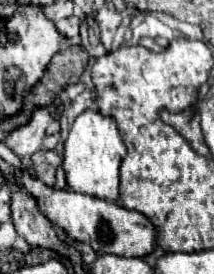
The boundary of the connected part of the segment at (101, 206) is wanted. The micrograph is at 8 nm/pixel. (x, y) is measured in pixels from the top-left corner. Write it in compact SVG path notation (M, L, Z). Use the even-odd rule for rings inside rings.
M16 170L18 182L38 200L44 216L68 232L74 240L86 242L94 248L96 254L116 254L116 256L146 256L158 246L158 230L154 224L140 212L122 208L114 202L106 202L88 194L78 194L74 190L54 190L42 184L38 178L32 178L26 170Z

